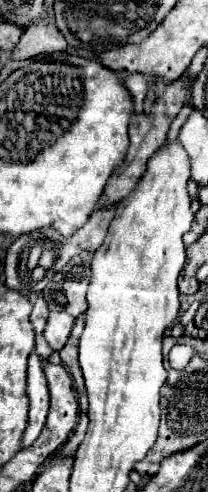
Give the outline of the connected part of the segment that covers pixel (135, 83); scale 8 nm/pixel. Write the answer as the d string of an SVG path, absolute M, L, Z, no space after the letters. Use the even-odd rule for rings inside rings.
M131 74L129 78L125 78L125 88L129 90L133 104L135 104L135 112L143 110L143 100L147 94L147 78L141 74Z

